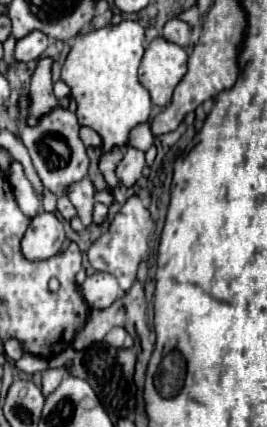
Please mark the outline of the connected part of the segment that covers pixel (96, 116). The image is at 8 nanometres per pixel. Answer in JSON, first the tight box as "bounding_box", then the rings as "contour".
{"bounding_box":[60,20,150,152],"contour":[[[122,20],[120,24],[108,24],[100,30],[78,34],[62,66],[60,76],[72,88],[72,96],[78,104],[78,122],[100,134],[104,152],[130,146],[130,132],[150,118],[150,94],[138,82],[142,56],[144,28],[138,22]]]}

